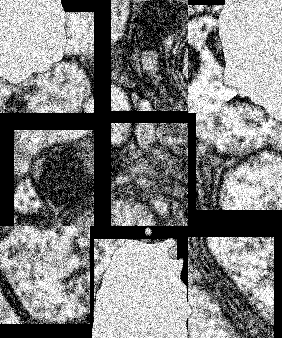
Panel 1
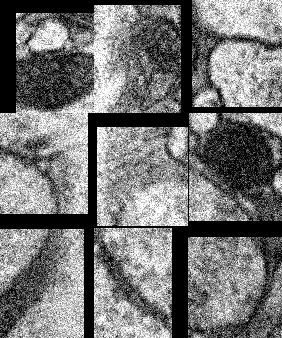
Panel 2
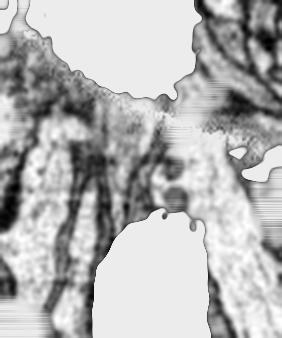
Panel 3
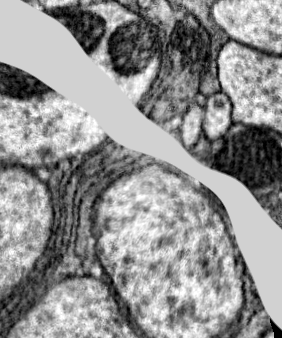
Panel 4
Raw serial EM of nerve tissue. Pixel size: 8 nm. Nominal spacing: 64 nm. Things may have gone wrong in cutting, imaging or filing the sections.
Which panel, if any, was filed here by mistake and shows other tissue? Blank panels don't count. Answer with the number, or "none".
3

